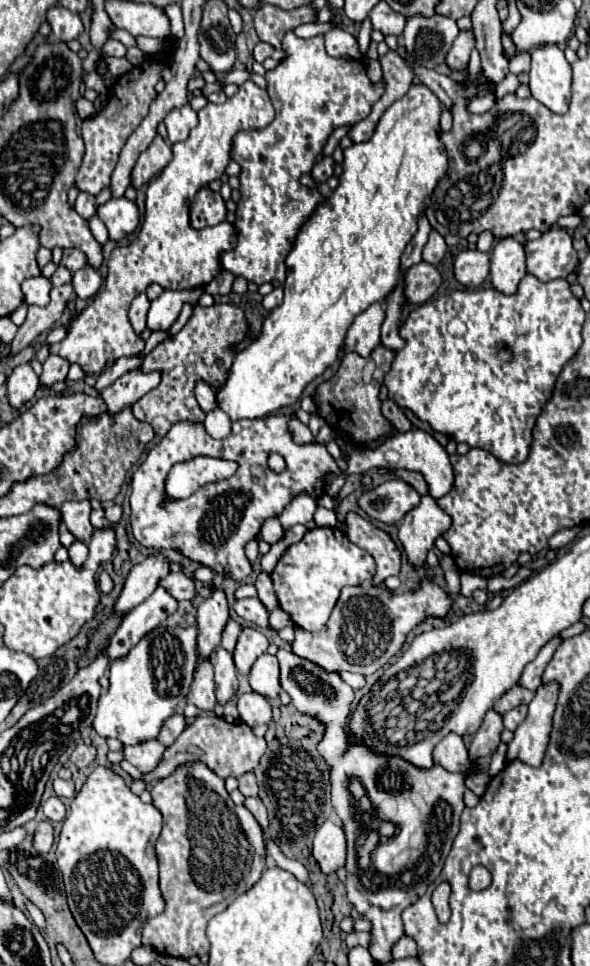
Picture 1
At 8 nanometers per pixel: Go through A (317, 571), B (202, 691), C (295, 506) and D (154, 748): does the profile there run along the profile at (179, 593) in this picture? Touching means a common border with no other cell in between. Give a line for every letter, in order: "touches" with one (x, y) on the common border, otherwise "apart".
A: apart
B: apart
C: apart
D: apart

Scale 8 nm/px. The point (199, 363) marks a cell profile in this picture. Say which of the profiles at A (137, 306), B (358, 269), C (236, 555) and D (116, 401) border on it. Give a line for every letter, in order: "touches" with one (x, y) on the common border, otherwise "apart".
A: apart
B: touches (228, 372)
C: touches (181, 421)
D: touches (150, 389)

